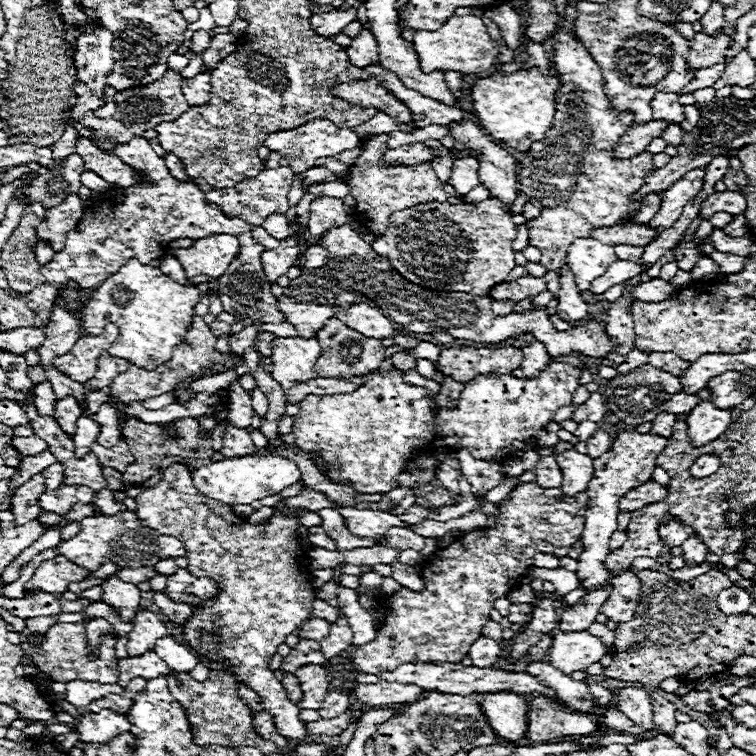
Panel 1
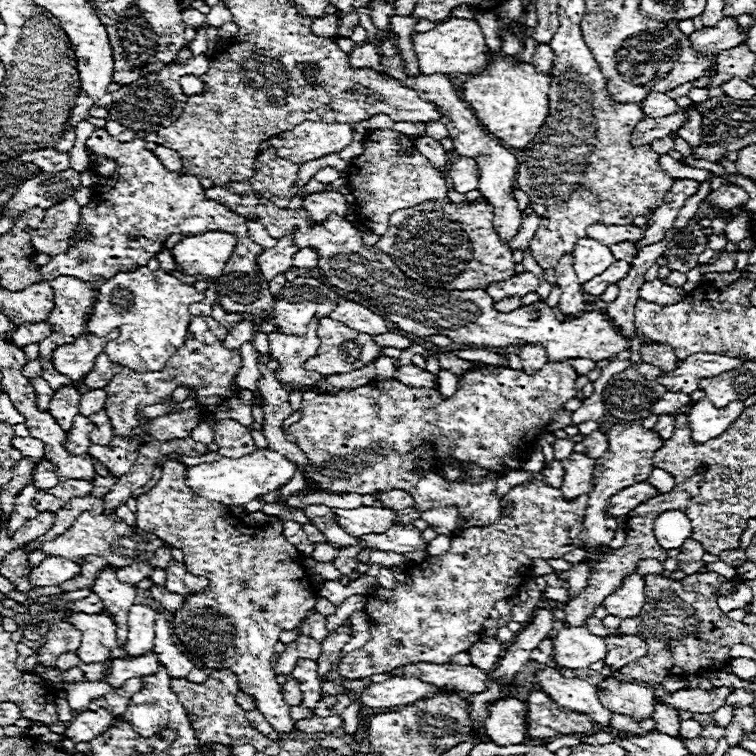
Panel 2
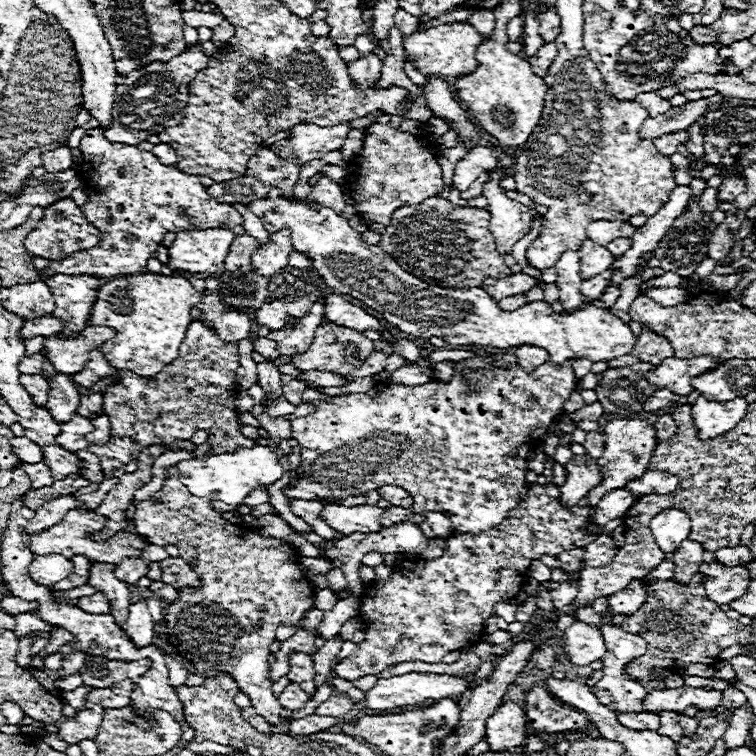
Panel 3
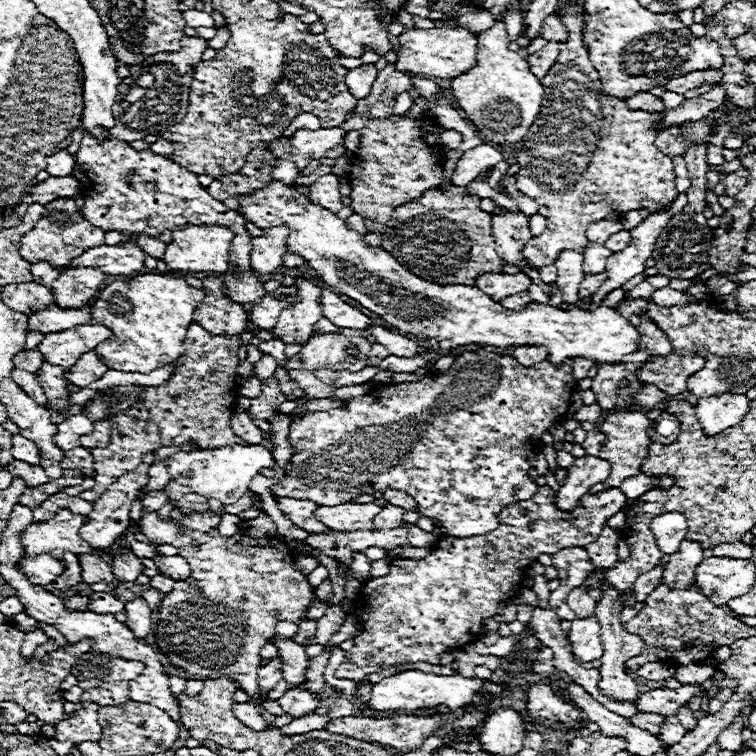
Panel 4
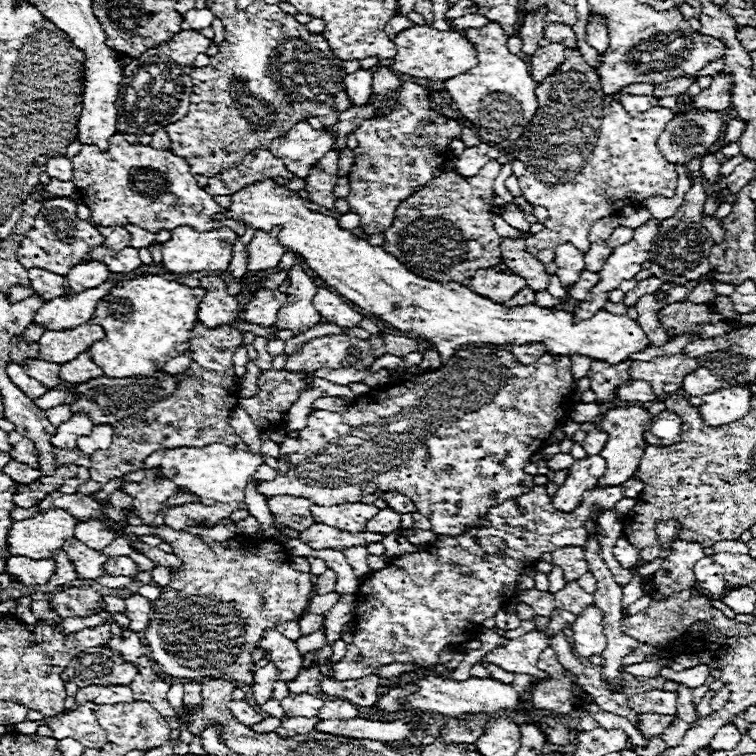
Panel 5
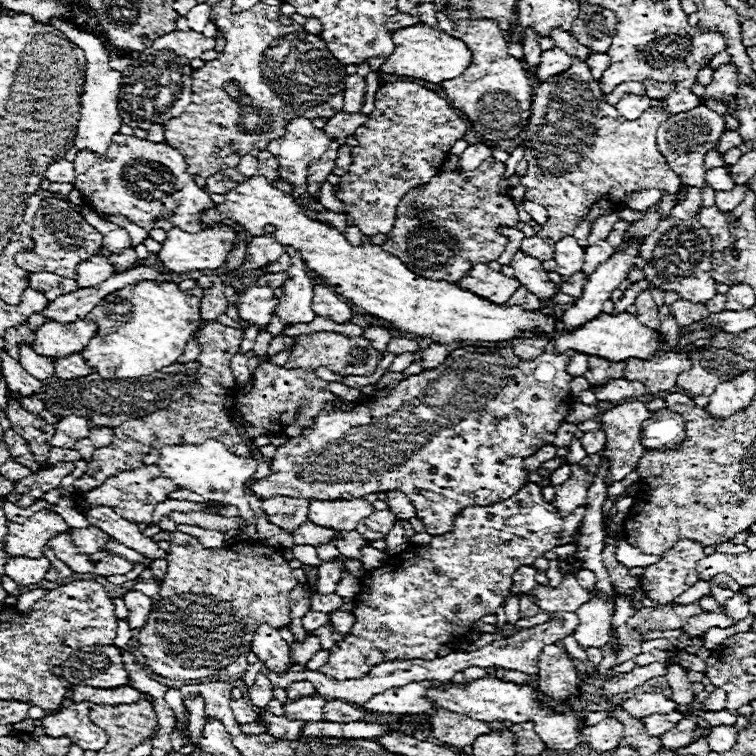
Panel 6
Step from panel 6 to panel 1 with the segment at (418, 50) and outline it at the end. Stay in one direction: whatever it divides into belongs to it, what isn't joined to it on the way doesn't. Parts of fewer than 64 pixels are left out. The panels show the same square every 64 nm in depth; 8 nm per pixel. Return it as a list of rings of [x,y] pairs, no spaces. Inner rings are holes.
[[[454,14],[434,32],[418,30],[412,36],[412,44],[418,54],[420,68],[424,72],[432,72],[432,70],[452,70],[452,72],[462,72],[462,74],[492,72],[494,66],[498,64],[496,58],[500,54],[498,44],[488,34],[486,24],[482,22],[480,16],[474,16],[474,14],[468,14],[468,16]]]

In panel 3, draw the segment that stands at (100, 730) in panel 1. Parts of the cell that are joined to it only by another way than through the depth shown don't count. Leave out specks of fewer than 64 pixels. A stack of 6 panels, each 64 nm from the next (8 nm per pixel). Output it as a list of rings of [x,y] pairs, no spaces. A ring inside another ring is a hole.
[[[100,708],[80,710],[80,712],[76,712],[74,718],[68,718],[58,724],[58,728],[60,728],[58,736],[70,744],[78,744],[82,740],[94,740],[94,736],[98,734],[98,728],[102,724],[102,718],[104,718],[104,708],[102,710]]]

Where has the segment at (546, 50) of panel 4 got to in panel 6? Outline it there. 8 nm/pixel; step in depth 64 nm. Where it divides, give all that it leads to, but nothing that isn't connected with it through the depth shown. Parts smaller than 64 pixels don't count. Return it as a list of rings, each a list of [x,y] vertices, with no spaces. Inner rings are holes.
[[[554,46],[554,48],[550,48],[550,50],[542,50],[536,76],[538,76],[540,80],[548,80],[548,78],[564,72],[564,70],[568,68],[570,60],[572,60],[572,58],[570,58],[562,48],[558,48],[558,46]]]

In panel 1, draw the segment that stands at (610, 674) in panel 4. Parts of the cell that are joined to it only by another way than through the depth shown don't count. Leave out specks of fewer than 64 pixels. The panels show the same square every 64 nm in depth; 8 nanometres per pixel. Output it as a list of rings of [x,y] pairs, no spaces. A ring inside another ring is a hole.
[[[618,688],[612,690],[614,694],[620,694],[620,702],[614,704],[614,708],[620,708],[632,722],[644,726],[644,732],[656,734],[660,732],[652,718],[652,704],[650,696],[642,688]]]

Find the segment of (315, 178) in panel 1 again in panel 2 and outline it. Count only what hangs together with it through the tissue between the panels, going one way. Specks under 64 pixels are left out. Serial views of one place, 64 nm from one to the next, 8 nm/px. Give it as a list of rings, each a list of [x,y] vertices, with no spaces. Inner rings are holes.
[[[322,168],[322,170],[318,170],[318,172],[314,174],[314,178],[316,178],[318,182],[322,182],[322,184],[332,184],[334,180],[340,178],[340,174],[338,174],[338,170],[334,170],[334,168]]]

